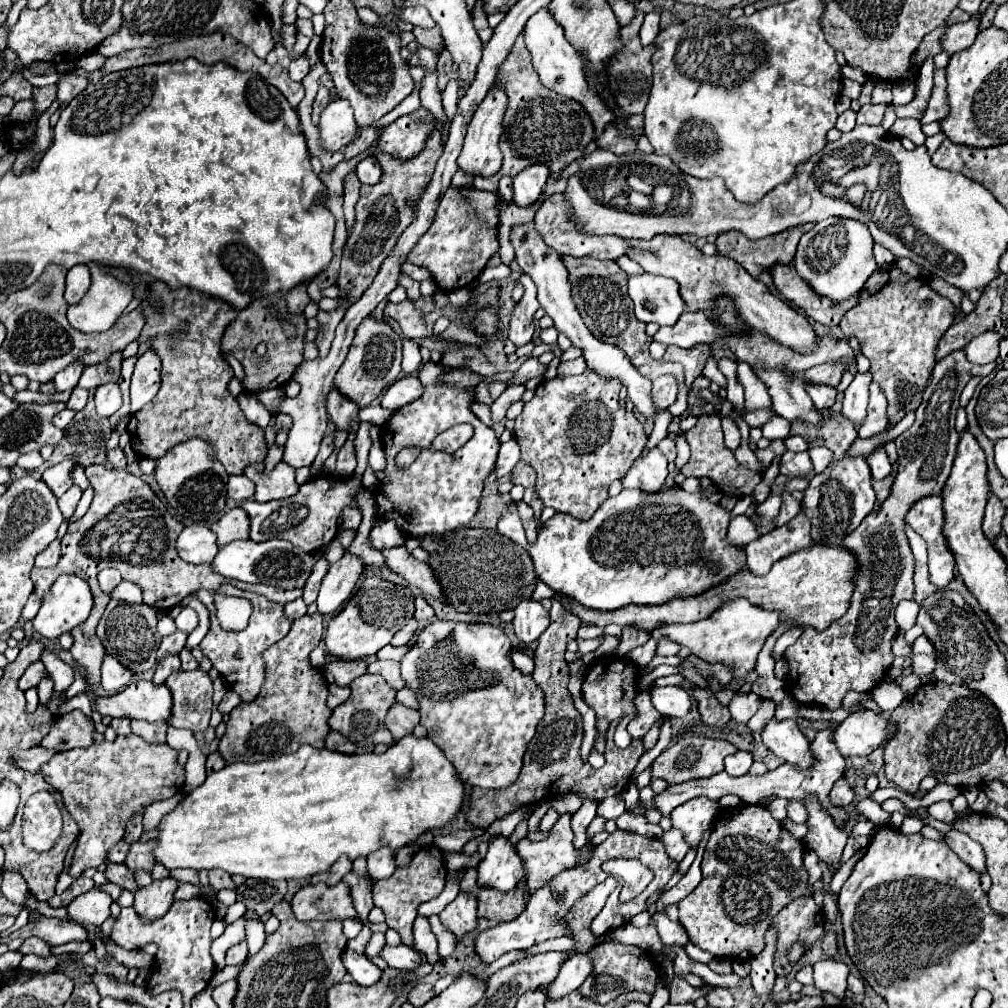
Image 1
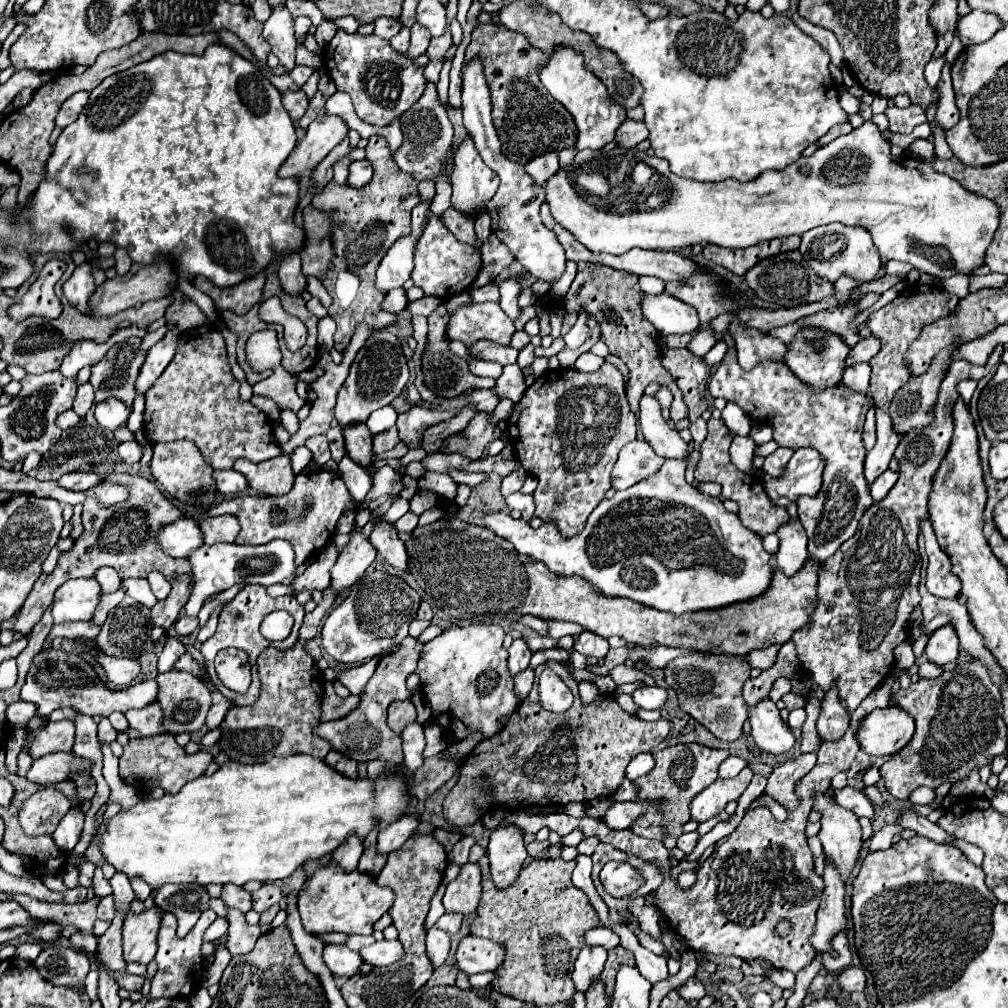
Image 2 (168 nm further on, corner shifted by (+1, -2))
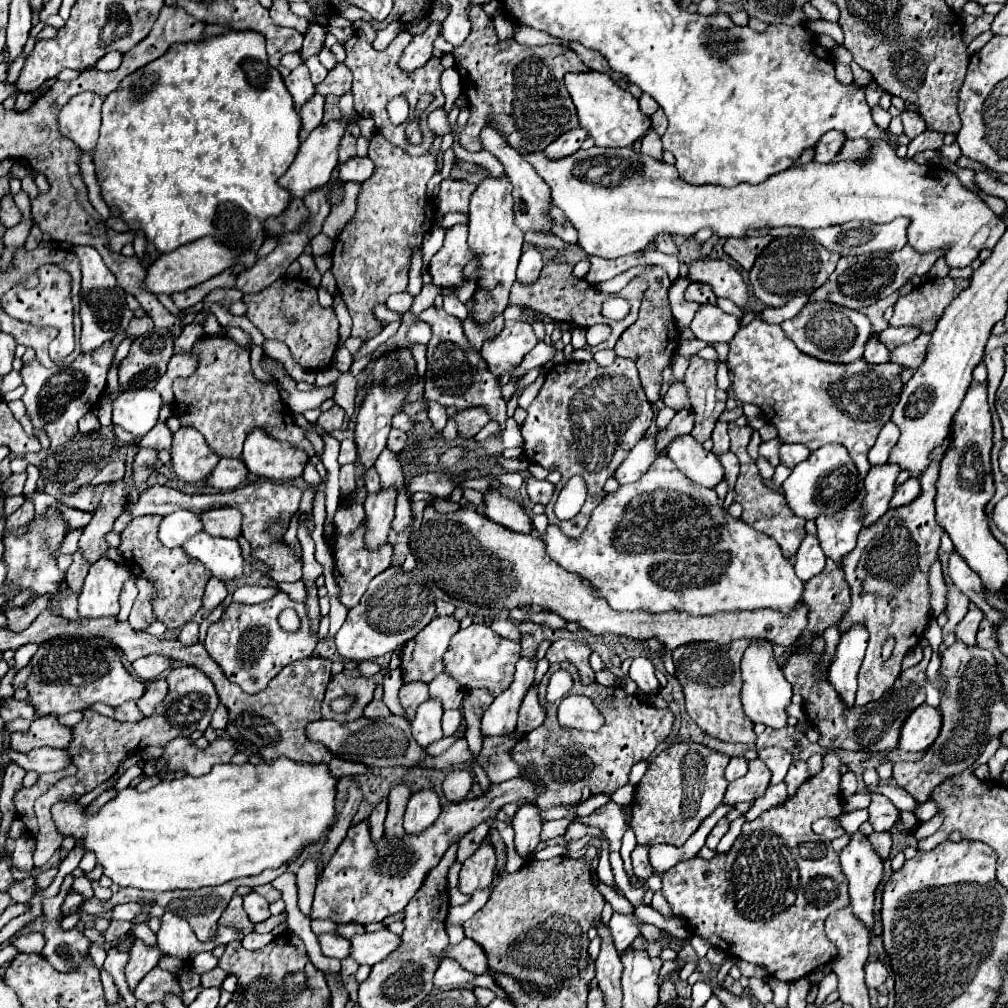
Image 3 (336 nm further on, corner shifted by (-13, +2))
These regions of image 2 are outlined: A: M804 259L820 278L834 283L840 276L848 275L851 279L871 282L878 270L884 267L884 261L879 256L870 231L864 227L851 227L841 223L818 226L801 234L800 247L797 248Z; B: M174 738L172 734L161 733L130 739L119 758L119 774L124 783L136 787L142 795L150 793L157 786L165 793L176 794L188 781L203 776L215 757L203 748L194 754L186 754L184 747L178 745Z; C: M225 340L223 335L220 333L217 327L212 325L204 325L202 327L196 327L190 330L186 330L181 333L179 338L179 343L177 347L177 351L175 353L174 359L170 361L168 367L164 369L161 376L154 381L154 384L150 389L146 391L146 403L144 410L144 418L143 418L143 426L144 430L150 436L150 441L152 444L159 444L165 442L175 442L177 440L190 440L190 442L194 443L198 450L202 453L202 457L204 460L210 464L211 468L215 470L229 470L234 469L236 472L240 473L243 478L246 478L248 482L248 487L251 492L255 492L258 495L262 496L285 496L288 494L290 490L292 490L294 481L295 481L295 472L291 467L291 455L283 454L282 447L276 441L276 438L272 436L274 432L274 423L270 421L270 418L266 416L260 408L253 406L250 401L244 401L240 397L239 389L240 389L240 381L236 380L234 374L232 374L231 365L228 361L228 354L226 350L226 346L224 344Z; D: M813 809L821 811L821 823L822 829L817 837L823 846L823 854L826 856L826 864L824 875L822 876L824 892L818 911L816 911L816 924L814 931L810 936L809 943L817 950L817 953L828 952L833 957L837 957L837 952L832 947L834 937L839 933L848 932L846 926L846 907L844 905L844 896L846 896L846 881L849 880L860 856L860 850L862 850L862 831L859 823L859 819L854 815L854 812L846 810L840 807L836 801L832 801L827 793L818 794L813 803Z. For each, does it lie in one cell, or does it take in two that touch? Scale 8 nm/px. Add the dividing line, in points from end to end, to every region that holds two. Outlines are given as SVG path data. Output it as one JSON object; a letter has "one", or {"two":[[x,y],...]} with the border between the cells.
{"A":"one","B":"one","C":{"two":[[282,453],[257,462],[238,458],[233,463],[233,468]]},"D":{"two":[[826,862],[828,861],[837,870],[844,883]]}}

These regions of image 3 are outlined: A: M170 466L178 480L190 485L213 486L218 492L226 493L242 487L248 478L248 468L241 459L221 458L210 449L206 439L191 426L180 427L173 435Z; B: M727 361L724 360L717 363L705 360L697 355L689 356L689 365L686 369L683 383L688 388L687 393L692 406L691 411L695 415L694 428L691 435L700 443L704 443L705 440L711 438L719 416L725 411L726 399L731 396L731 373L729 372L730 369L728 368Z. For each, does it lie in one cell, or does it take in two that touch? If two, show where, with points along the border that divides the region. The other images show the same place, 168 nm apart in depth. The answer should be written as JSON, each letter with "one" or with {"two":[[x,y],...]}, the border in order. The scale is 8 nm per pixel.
{"A":{"two":[[221,458],[207,477],[207,484]]},"B":{"two":[[718,362],[715,368],[716,384],[729,393]]}}

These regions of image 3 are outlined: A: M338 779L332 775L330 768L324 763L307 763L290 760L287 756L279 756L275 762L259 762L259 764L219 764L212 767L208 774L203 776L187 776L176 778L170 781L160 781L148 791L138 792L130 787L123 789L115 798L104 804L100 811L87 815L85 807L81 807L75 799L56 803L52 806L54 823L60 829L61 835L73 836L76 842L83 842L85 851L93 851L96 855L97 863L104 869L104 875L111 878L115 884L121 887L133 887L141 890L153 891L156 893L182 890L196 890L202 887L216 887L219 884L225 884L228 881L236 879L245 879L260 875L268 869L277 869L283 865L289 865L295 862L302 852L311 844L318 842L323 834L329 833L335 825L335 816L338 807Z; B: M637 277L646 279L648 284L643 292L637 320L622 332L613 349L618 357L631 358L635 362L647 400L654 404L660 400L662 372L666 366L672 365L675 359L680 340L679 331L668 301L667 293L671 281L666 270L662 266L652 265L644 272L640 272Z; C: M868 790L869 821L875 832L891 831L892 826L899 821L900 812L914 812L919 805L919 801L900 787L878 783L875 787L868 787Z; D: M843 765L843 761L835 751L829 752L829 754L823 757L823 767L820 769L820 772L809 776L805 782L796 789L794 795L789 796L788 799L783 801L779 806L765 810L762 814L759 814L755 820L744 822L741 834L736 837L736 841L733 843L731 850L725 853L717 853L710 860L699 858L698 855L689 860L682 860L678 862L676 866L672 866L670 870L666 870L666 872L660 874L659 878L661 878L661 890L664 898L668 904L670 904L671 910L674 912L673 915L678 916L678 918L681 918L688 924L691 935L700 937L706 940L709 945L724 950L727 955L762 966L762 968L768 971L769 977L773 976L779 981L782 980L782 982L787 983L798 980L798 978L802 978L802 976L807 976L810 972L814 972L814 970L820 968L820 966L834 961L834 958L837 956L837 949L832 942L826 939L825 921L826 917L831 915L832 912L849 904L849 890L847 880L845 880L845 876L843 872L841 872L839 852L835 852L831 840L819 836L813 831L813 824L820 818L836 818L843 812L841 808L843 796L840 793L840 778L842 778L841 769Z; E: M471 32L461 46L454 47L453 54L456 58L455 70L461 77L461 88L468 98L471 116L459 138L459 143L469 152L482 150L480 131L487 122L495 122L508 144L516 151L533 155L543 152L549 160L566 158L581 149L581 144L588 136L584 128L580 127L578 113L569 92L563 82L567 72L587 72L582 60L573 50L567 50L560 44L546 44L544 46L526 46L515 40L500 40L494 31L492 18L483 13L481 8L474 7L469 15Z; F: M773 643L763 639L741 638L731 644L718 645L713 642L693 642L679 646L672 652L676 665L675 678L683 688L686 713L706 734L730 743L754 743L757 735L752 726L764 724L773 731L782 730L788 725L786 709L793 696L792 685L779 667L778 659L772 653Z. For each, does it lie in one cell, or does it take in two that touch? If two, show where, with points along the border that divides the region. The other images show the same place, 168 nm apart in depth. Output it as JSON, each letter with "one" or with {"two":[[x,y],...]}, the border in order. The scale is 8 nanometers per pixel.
{"A":"one","B":"one","C":{"two":[[870,792],[882,793],[900,811]]},"D":"one","E":{"two":[[579,127],[575,127],[560,135],[542,150]]},"F":{"two":[[751,639],[740,663],[740,701],[744,713],[754,723]]}}

